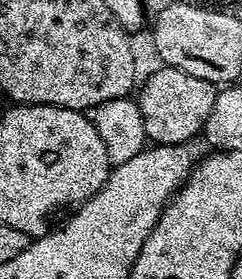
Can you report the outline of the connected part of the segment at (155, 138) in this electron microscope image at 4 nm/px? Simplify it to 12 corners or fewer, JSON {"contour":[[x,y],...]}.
{"contour":[[156,66],[138,88],[145,137],[203,133],[217,85]]}

